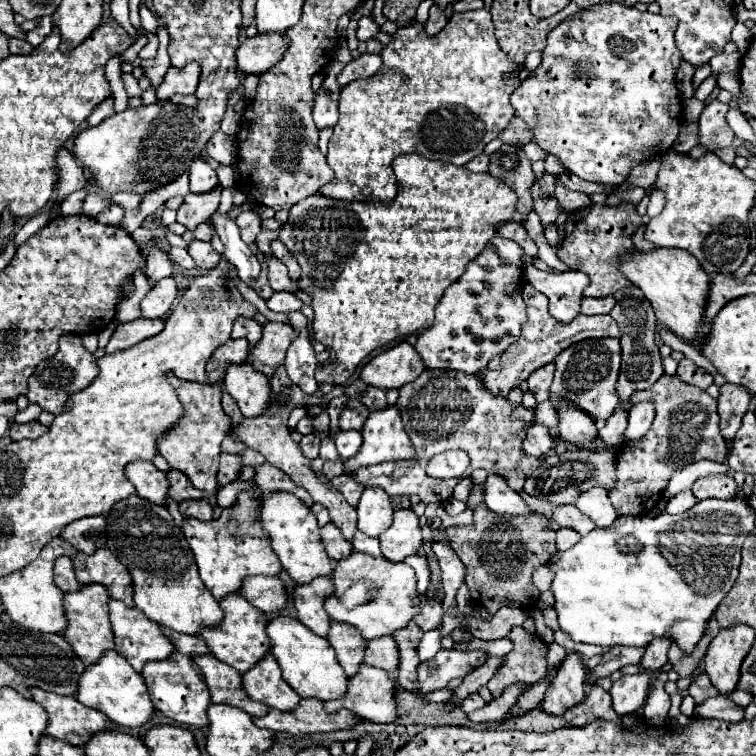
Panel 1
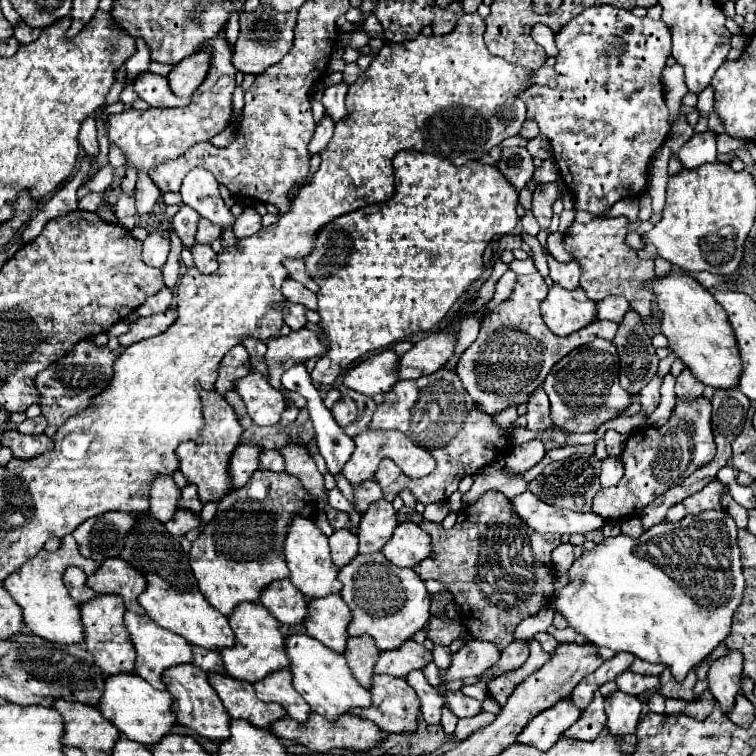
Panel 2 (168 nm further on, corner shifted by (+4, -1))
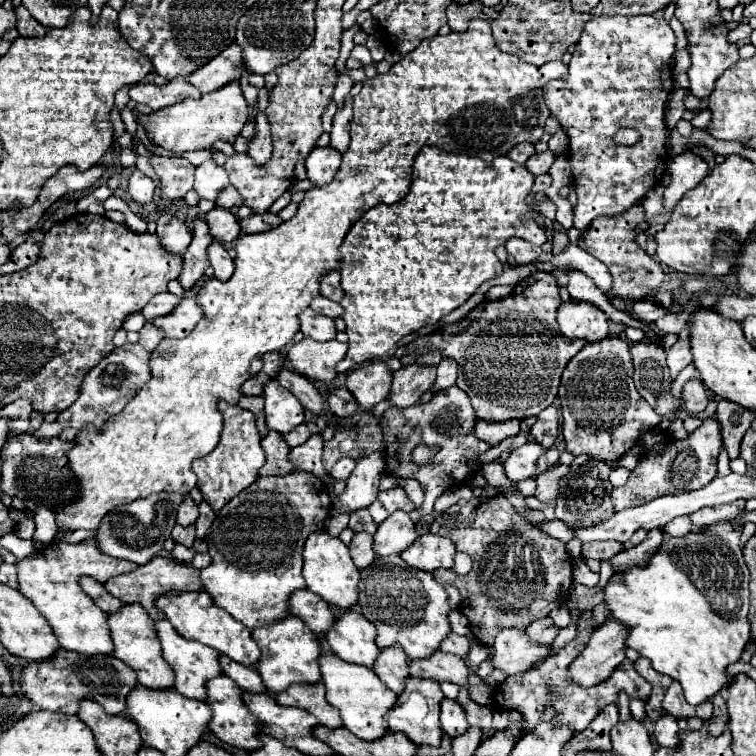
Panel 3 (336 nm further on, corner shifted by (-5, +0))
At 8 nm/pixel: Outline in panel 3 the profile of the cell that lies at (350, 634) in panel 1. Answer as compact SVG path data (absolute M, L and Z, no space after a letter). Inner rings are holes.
M401 645L383 649L373 671L377 677L397 695L405 689L405 679L409 677L409 657L403 653Z

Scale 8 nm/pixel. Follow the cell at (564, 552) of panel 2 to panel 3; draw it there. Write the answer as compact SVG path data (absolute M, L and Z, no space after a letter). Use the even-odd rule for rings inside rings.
M575 559L573 579L575 579L575 583L587 585L587 587L595 587L595 585L599 583L599 575L595 575L595 573L585 565L585 561L579 561L579 559Z

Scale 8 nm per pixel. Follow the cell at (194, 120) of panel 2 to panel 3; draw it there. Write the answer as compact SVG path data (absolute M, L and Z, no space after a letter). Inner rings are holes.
M233 81L209 95L203 95L197 101L185 99L171 107L159 109L147 117L141 115L139 123L145 127L147 137L165 151L187 153L187 151L209 149L209 145L215 143L217 139L235 143L243 125L247 123L247 101L241 93L241 85Z

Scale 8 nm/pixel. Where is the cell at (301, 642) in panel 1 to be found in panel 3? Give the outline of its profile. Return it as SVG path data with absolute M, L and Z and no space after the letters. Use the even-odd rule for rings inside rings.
M323 653L319 659L319 665L323 673L323 683L327 687L327 701L339 709L343 725L355 737L363 741L375 741L375 739L381 739L385 733L389 733L389 725L383 719L383 715L397 703L397 693L387 689L371 669L345 663L333 653Z

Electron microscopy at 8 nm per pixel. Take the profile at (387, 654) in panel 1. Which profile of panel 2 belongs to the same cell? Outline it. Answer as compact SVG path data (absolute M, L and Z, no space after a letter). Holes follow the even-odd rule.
M408 640L408 642L404 642L404 646L400 646L396 650L380 652L376 666L374 666L374 672L404 678L408 672L424 668L424 664L430 660L432 660L430 650L426 650L422 644Z

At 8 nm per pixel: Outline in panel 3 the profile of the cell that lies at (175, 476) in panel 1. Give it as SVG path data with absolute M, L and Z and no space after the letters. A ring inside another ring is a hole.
M201 501L201 505L199 505L199 519L197 519L197 537L199 539L203 539L205 537L205 533L207 533L207 529L211 527L211 523L213 523L213 517L215 517L215 511L205 503L205 501Z

